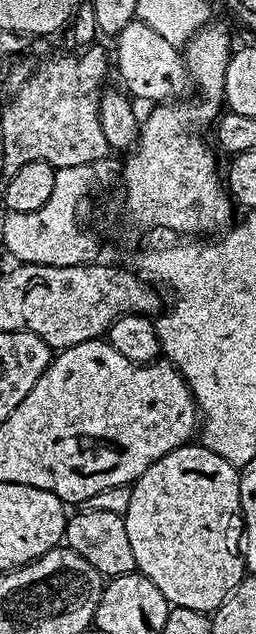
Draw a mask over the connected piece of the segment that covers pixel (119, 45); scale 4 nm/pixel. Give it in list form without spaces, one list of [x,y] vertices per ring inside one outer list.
[[[135,18],[115,36],[116,59],[114,55],[114,71],[120,74],[123,90],[133,100],[149,99],[149,104],[159,105],[176,101],[187,87],[190,87],[188,67],[184,64],[181,48],[170,45],[161,34],[156,33],[150,25]]]

